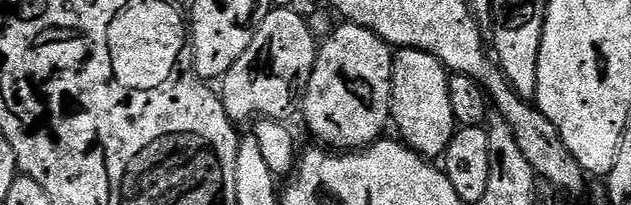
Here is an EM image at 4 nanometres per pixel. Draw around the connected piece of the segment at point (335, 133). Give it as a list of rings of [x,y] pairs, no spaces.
[[[349,21],[341,24],[330,35],[327,43],[318,48],[318,60],[312,69],[312,77],[308,81],[308,89],[302,97],[300,115],[306,118],[306,127],[315,135],[319,144],[342,153],[350,153],[355,149],[365,149],[383,138],[382,131],[391,126],[390,102],[392,101],[392,73],[394,72],[394,56],[390,44],[380,36]]]

